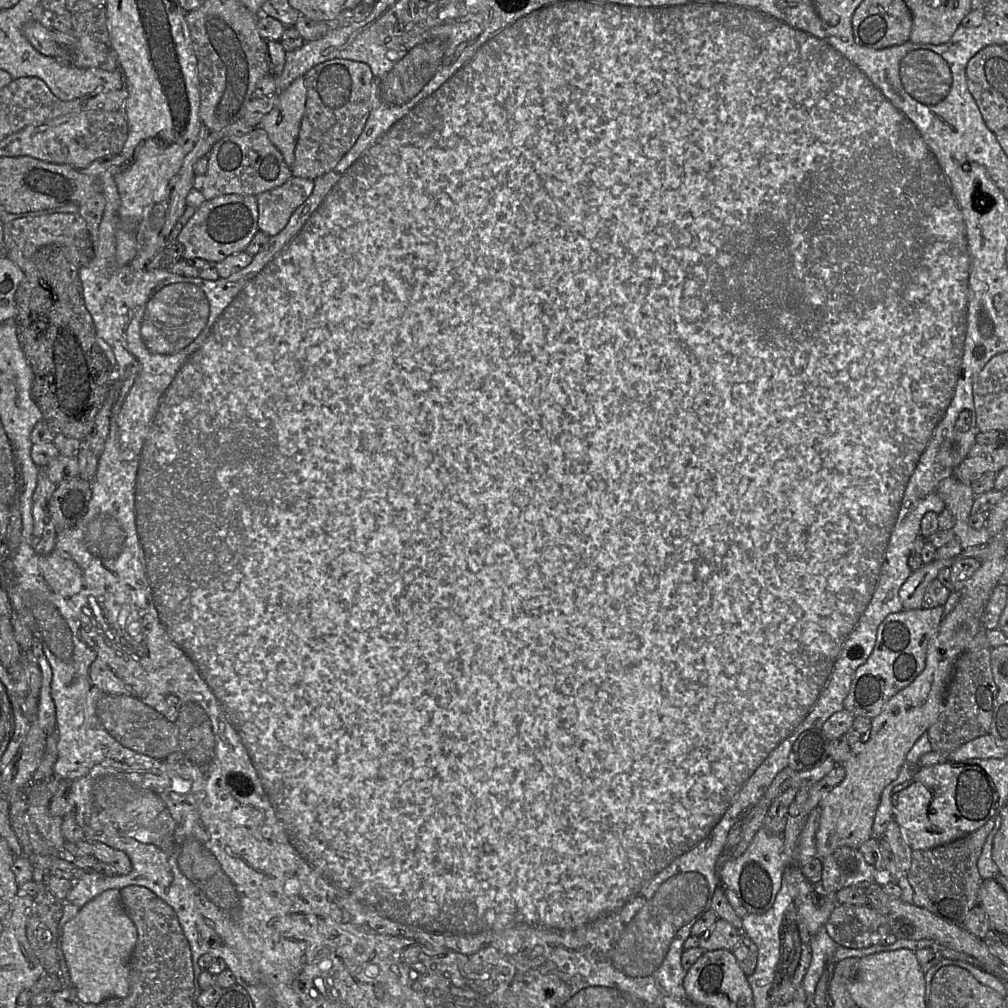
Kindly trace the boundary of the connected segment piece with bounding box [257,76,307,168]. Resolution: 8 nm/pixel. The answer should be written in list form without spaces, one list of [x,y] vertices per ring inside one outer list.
[[[304,76],[296,78],[285,90],[277,93],[276,105],[257,126],[266,131],[290,168],[295,161],[297,139],[305,112],[306,91]]]

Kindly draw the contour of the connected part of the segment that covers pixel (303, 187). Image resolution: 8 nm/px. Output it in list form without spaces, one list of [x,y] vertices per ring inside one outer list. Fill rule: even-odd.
[[[291,176],[283,185],[258,194],[259,230],[269,237],[278,234],[313,189],[312,179]]]

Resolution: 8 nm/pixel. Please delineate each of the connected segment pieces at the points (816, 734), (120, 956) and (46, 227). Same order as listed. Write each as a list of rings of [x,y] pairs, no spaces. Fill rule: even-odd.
[[[809,729],[800,734],[789,754],[788,767],[794,771],[807,771],[828,758],[829,739],[822,729]]]
[[[119,889],[102,892],[81,907],[76,916],[65,924],[61,934],[61,948],[69,968],[71,982],[81,1001],[98,1005],[108,998],[125,998],[129,995],[130,959],[137,938],[136,926],[125,911]]]
[[[53,213],[38,217],[18,218],[3,224],[3,235],[6,257],[22,271],[35,251],[50,243],[59,245],[66,258],[76,269],[88,265],[94,258],[86,222],[79,213]]]

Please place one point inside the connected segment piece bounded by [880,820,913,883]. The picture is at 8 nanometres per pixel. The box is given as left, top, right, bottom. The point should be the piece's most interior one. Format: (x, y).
(900, 864)

